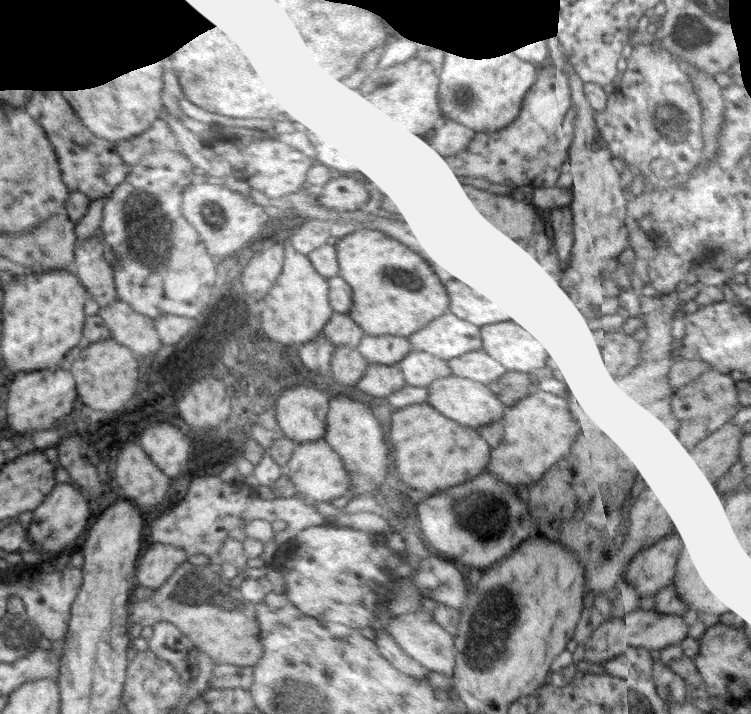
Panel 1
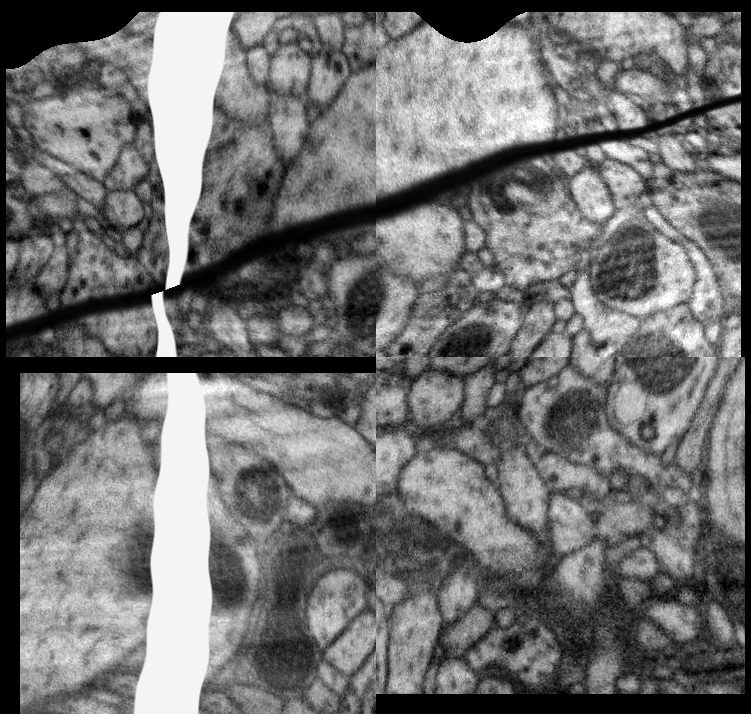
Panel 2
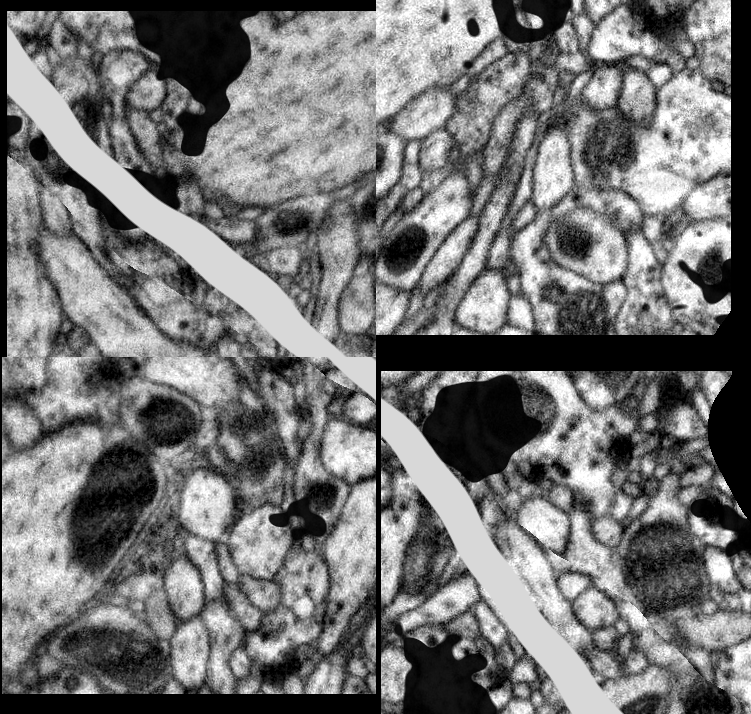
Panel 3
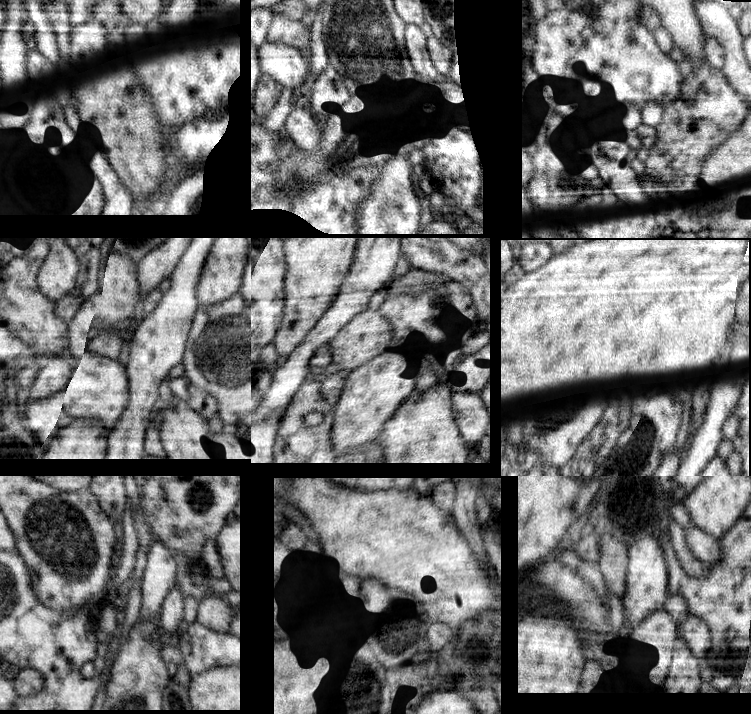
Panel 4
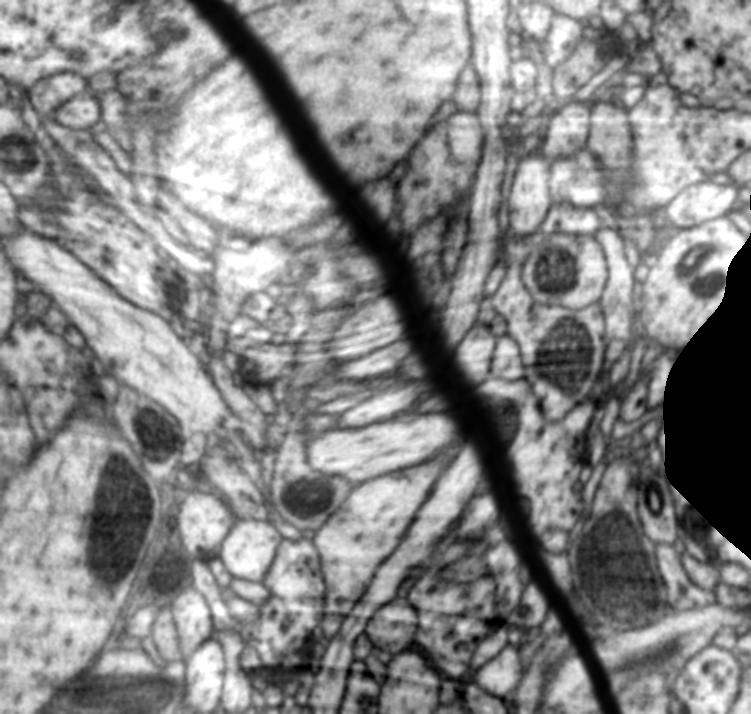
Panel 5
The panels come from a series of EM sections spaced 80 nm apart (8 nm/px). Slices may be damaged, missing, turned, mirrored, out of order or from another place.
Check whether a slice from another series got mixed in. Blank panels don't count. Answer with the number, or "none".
1

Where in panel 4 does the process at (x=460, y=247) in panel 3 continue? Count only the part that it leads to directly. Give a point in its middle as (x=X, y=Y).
(x=163, y=262)

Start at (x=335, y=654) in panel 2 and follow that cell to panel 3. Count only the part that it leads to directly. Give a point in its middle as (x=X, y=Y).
(x=260, y=540)

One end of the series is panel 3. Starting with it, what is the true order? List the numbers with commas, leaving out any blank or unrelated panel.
3, 5, 4, 2

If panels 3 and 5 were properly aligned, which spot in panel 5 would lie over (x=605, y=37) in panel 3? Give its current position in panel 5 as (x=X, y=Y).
(x=567, y=69)

